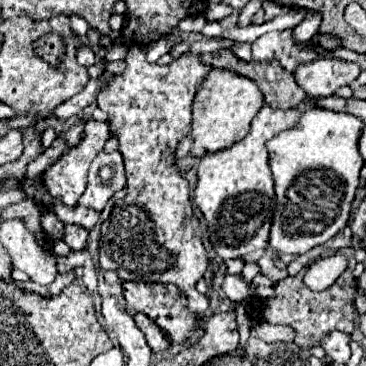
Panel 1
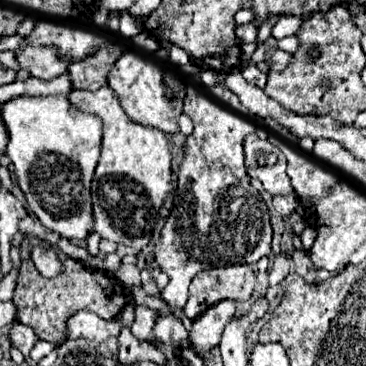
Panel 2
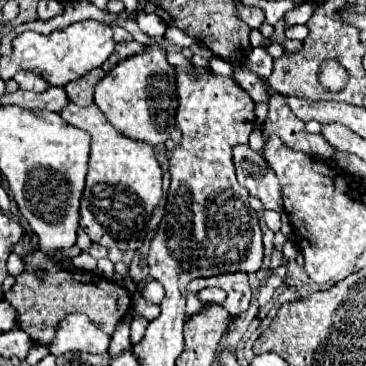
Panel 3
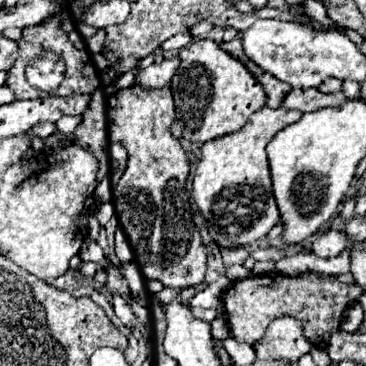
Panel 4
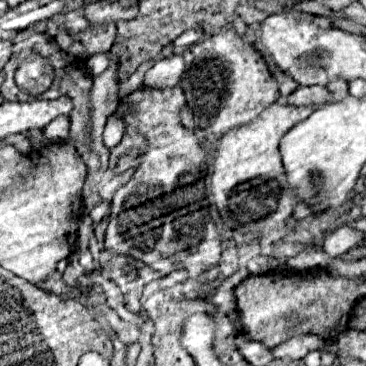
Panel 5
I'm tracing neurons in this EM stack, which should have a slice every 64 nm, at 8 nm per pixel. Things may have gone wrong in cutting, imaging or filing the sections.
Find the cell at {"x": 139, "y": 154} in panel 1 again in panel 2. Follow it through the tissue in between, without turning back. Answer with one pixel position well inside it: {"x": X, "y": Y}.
{"x": 215, "y": 222}

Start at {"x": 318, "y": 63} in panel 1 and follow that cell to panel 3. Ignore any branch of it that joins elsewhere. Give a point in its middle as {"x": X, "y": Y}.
{"x": 30, "y": 81}

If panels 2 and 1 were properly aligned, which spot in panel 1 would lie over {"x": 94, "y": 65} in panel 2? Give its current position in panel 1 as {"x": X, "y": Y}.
{"x": 280, "y": 83}

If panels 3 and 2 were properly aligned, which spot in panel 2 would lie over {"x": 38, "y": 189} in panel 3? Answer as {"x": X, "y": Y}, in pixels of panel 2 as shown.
{"x": 45, "y": 175}

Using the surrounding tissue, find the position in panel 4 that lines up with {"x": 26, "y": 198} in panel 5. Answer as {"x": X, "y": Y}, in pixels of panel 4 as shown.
{"x": 38, "y": 194}

